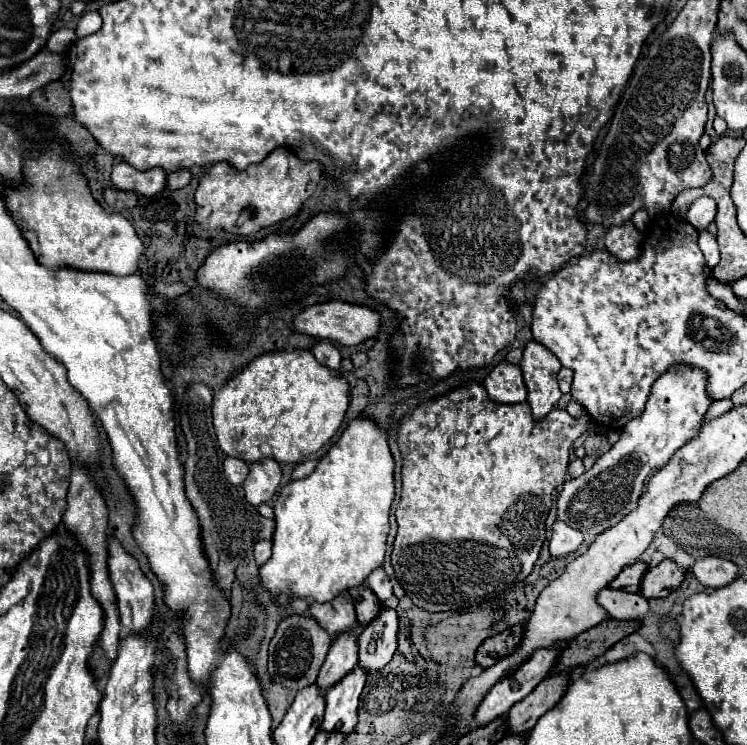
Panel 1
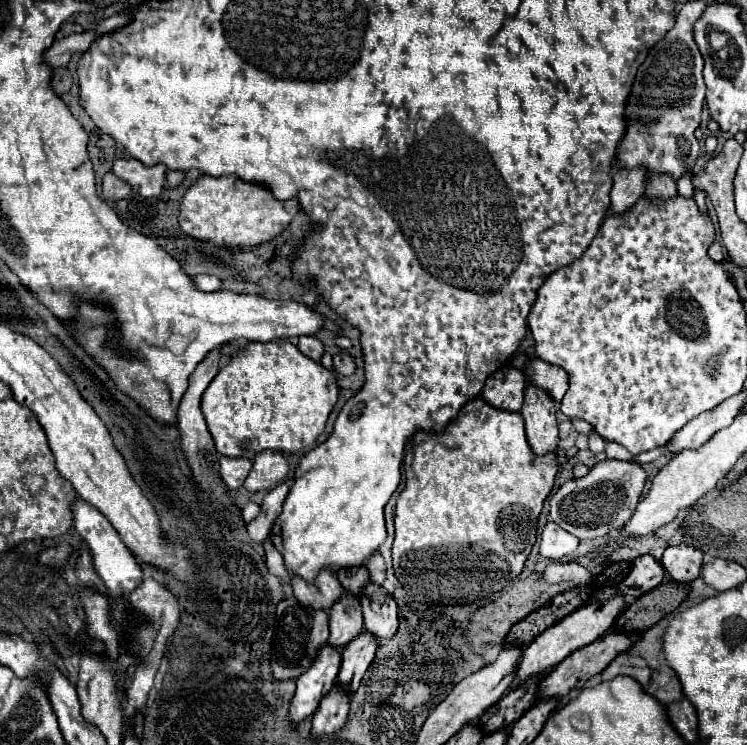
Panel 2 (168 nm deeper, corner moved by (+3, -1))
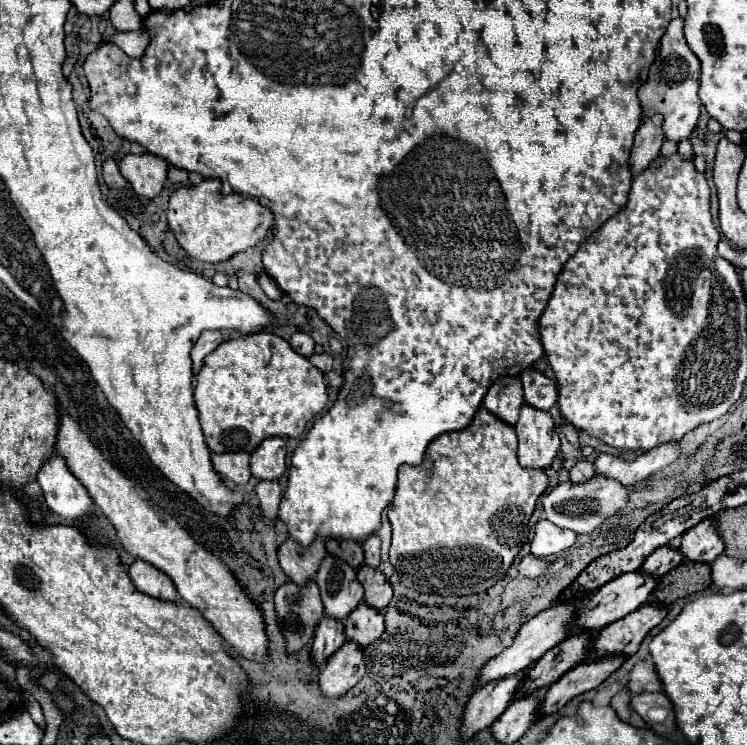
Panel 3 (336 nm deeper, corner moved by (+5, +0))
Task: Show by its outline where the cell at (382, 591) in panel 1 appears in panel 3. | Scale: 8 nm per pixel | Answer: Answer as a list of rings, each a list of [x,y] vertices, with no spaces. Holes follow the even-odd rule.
[[[374,533],[374,537],[366,537],[364,541],[364,563],[370,567],[380,565],[380,537]]]

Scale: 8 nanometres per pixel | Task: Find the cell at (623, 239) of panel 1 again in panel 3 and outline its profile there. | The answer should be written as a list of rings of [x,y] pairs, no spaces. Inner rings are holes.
[[[654,115],[644,119],[644,123],[640,125],[640,129],[636,131],[636,139],[634,139],[634,153],[630,157],[630,169],[634,171],[634,175],[642,173],[642,169],[646,169],[654,157],[658,157],[660,147],[664,143],[664,131],[662,131],[662,115]]]

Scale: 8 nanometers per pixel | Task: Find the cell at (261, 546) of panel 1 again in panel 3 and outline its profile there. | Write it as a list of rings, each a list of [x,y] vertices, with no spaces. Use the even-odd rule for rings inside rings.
[[[258,481],[254,491],[260,499],[262,513],[266,517],[276,517],[278,515],[278,505],[280,505],[280,499],[282,499],[282,491],[280,491],[278,481]]]

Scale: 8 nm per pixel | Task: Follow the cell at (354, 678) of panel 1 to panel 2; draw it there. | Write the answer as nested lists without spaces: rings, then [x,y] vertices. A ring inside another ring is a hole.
[[[362,632],[356,640],[352,640],[342,650],[342,664],[340,664],[340,672],[336,678],[336,686],[354,694],[360,686],[362,676],[366,674],[368,666],[374,660],[376,648],[378,648],[378,644],[368,632]]]

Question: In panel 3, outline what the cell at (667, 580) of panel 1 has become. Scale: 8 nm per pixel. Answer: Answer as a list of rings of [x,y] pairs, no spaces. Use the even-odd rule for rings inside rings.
[[[708,517],[706,521],[698,523],[682,537],[682,553],[690,561],[700,563],[712,563],[718,555],[724,553],[724,539],[718,533],[718,525],[714,517]]]

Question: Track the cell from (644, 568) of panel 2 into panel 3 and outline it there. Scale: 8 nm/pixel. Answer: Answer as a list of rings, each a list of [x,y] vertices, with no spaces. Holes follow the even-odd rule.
[[[664,545],[664,547],[658,547],[654,553],[650,553],[650,555],[644,559],[640,571],[642,571],[642,573],[650,573],[650,575],[654,575],[654,577],[662,577],[662,575],[668,573],[670,569],[678,567],[682,561],[684,561],[684,557],[682,557],[680,549],[674,549],[674,547],[670,547],[670,545]]]

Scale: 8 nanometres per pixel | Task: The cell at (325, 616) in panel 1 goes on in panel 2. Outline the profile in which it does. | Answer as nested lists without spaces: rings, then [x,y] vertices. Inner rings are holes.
[[[322,570],[314,584],[302,582],[302,578],[294,576],[292,588],[294,588],[294,598],[302,606],[314,610],[330,610],[338,602],[340,594],[344,594],[344,588],[340,586],[338,578],[330,570]]]

